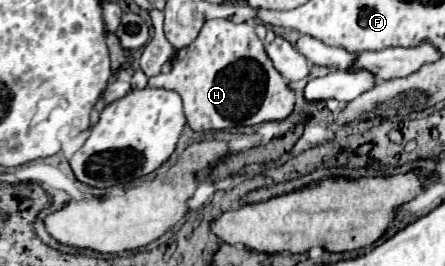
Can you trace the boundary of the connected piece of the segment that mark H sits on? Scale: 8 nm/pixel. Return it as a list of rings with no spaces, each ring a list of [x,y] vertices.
[[[210,19],[204,23],[200,35],[196,37],[194,43],[190,43],[186,47],[186,57],[176,57],[172,61],[172,71],[168,75],[156,75],[156,77],[150,77],[148,81],[150,87],[156,87],[156,89],[172,89],[180,95],[182,99],[182,105],[184,105],[184,115],[186,115],[186,121],[188,125],[194,129],[194,131],[210,131],[210,129],[228,129],[228,127],[236,127],[236,125],[258,125],[258,123],[264,123],[264,121],[280,121],[280,119],[286,119],[290,113],[292,113],[292,107],[294,107],[294,91],[288,87],[288,81],[270,65],[270,59],[266,57],[264,53],[264,45],[262,41],[256,37],[254,33],[254,25],[252,23],[232,23],[230,19]]]

